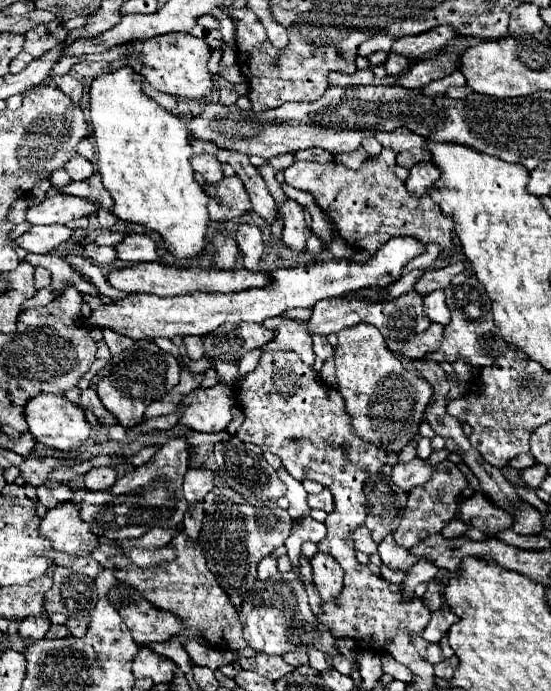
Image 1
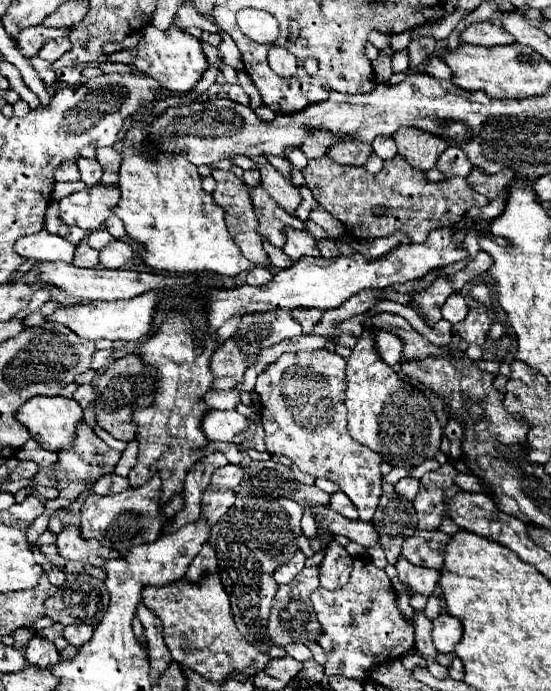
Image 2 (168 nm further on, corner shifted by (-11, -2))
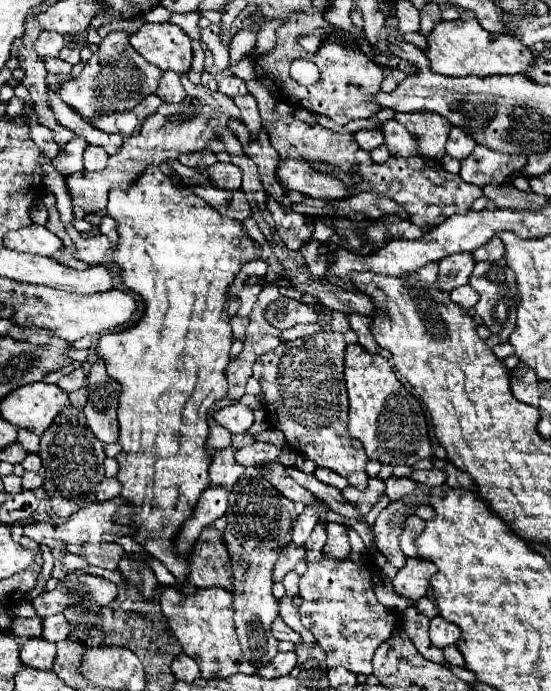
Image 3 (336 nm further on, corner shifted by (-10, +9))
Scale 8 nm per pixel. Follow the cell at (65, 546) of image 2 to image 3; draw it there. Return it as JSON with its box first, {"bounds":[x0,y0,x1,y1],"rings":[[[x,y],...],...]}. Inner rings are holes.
{"bounds":[66,544,124,570],"rings":[[[80,544],[80,546],[66,546],[68,552],[78,554],[82,558],[88,560],[88,564],[92,566],[100,566],[100,568],[108,568],[108,570],[116,570],[120,558],[124,556],[124,550],[120,544]]]}

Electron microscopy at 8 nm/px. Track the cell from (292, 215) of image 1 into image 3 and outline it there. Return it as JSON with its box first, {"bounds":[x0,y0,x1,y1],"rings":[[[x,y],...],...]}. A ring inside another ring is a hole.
{"bounds":[244,130,284,200],"rings":[[[260,130],[256,134],[254,142],[248,142],[244,146],[244,154],[254,160],[258,166],[258,176],[264,186],[264,192],[272,196],[274,200],[284,198],[284,188],[276,178],[276,166],[278,166],[278,152],[270,144],[270,136],[266,130]]]}

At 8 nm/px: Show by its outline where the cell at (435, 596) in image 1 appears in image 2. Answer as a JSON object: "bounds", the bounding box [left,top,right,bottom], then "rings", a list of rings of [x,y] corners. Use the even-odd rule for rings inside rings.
{"bounds":[425,595,441,621],"rings":[[[431,595],[427,601],[427,607],[425,607],[425,615],[427,615],[427,619],[433,621],[439,613],[441,613],[441,599],[437,595]]]}

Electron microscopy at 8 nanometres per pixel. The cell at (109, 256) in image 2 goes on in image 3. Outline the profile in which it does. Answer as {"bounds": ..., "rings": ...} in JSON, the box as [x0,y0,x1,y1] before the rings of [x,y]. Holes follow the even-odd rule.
{"bounds":[66,224,110,266],"rings":[[[72,224],[66,228],[66,232],[68,232],[68,236],[72,238],[72,242],[76,246],[74,258],[86,262],[88,266],[96,266],[110,252],[110,240],[102,234],[94,236],[94,238],[82,238],[80,232],[76,232],[76,228]]]}

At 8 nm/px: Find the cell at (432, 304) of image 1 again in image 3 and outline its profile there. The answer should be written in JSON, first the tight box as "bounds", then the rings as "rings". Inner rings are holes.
{"bounds":[450,286,478,310],"rings":[[[460,286],[458,290],[452,290],[450,296],[452,296],[452,302],[460,304],[466,310],[470,310],[478,302],[478,294],[470,286]]]}

